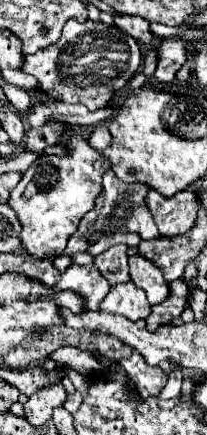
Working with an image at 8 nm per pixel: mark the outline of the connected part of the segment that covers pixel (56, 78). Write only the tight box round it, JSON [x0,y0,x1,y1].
[23,20,141,110]

